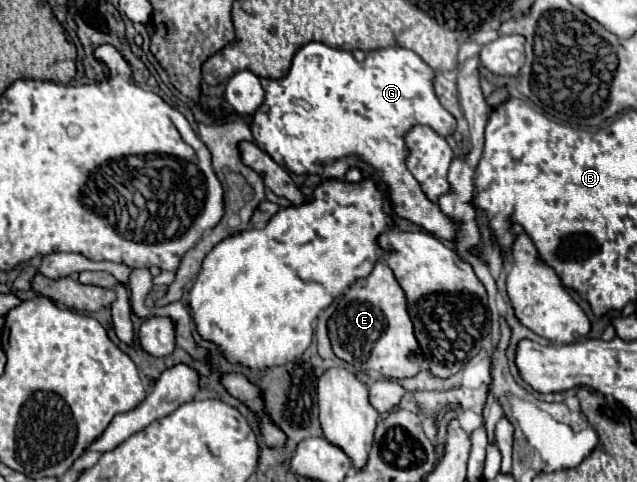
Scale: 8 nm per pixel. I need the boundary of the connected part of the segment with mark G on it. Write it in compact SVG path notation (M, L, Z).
M307 43L303 45L295 57L289 73L281 79L261 79L265 89L265 101L257 109L253 117L253 137L255 143L271 155L279 165L285 169L297 173L297 163L319 163L329 165L343 157L355 157L359 161L365 161L373 169L379 171L381 181L387 187L393 213L421 225L425 231L433 233L439 239L453 241L457 233L457 225L449 221L437 203L429 201L425 193L421 193L421 187L417 185L417 179L409 173L405 165L405 129L409 125L429 125L443 137L451 135L455 131L455 117L439 103L435 91L433 91L433 77L435 71L425 65L425 61L403 47L385 47L369 51L363 61L355 61L355 57L349 51L333 49L325 43Z

